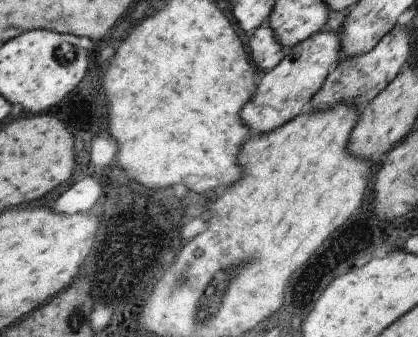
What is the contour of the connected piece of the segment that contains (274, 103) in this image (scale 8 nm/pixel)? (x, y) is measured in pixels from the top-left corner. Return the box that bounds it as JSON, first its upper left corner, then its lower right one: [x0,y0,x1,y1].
[239,30,339,135]

